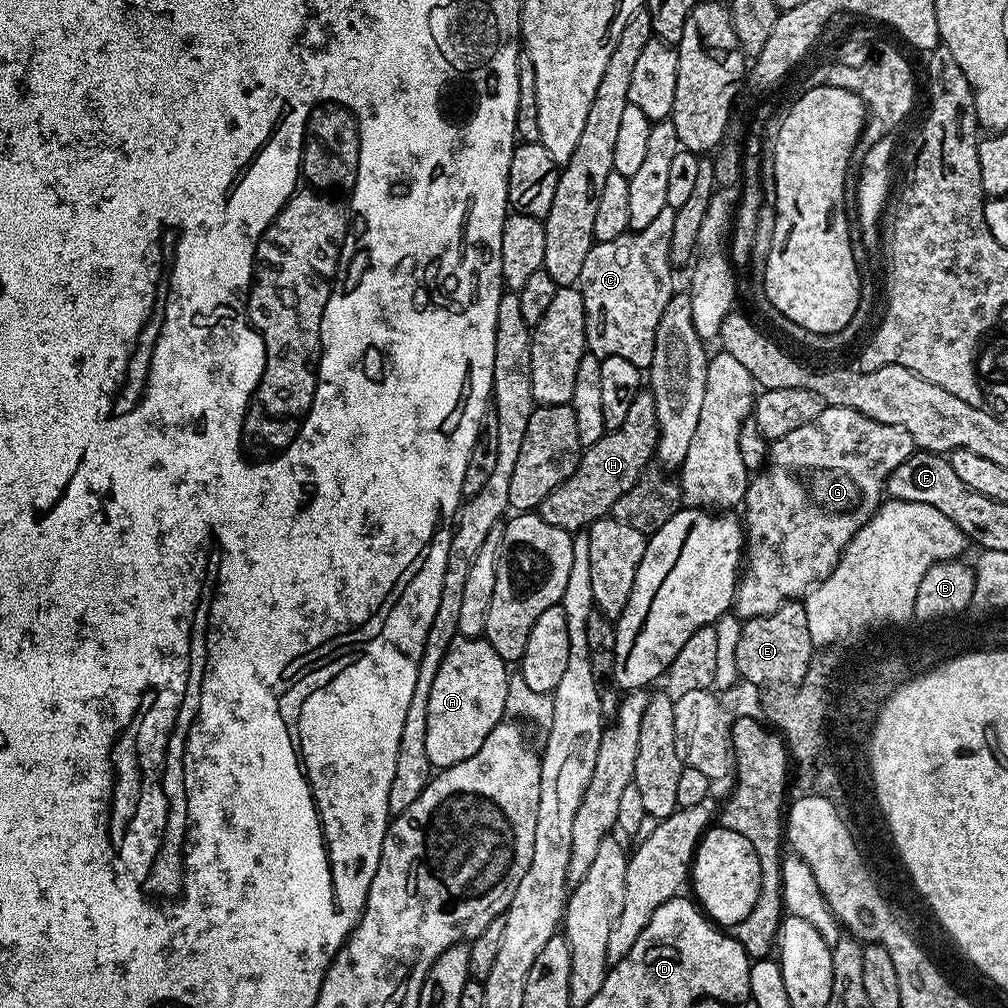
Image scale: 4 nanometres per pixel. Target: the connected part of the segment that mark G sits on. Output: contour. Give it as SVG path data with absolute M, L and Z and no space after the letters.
M825 406L822 414L818 414L818 418L814 418L814 422L806 422L806 426L798 426L798 430L790 430L790 434L771 441L768 449L767 463L749 479L748 489L744 495L742 527L744 529L746 567L743 569L736 585L735 615L740 618L751 618L770 614L774 610L778 610L778 606L782 606L786 601L803 597L809 589L827 578L836 569L840 556L854 538L854 534L858 534L860 527L874 515L885 499L888 475L900 463L906 462L913 451L912 435L906 430L902 430L902 426L890 426L886 422L878 422L874 418L866 418L866 414L858 414L858 410L834 408L831 406Z

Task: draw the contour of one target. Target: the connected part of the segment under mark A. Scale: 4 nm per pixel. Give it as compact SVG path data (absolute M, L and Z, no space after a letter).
M460 636L452 641L451 646L446 650L446 654L442 658L442 664L438 666L438 674L434 677L434 686L430 686L430 702L426 705L426 758L429 765L433 769L443 770L452 768L458 762L464 762L466 758L470 758L482 750L482 742L486 742L486 738L490 734L490 730L494 730L494 726L498 726L506 716L506 694L508 693L508 677L510 675L509 665L494 650L494 646L490 646L490 642L483 638L474 636Z

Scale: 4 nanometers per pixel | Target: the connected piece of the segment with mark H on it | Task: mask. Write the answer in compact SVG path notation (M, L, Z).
M641 390L630 402L630 411L622 426L608 430L600 441L583 449L578 466L562 486L550 490L542 498L538 514L550 526L576 534L587 529L596 520L605 519L611 513L614 502L638 482L645 468L653 463L656 454L658 435L658 414L654 410L654 398L651 391Z

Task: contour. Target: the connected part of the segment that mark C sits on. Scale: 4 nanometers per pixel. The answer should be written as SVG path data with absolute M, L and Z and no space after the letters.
M664 208L655 216L654 222L642 230L624 232L610 242L593 243L586 263L582 265L578 287L584 299L586 310L586 348L591 355L626 358L642 370L651 369L654 358L654 338L658 334L658 322L662 322L662 310L672 301L672 271L674 265L670 258L670 234L674 234L675 208Z

